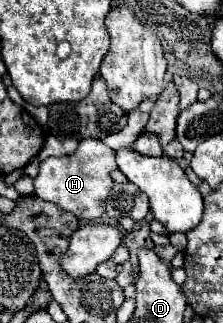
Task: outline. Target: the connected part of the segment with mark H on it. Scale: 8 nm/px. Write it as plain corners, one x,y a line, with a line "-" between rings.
82,139
78,149
66,157
48,157
40,163
38,177
34,179
34,193
58,205
64,211
74,213
78,219
92,221
104,215
106,197
112,189
110,171
116,169
116,151
100,143
98,139

